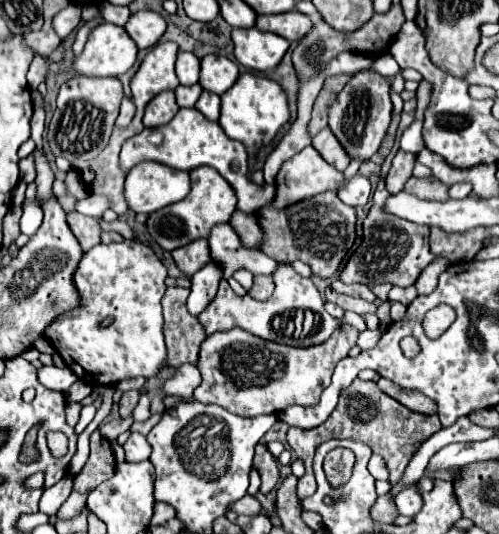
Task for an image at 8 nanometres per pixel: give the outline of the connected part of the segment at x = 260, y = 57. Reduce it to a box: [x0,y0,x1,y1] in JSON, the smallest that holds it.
[232,27,288,71]

